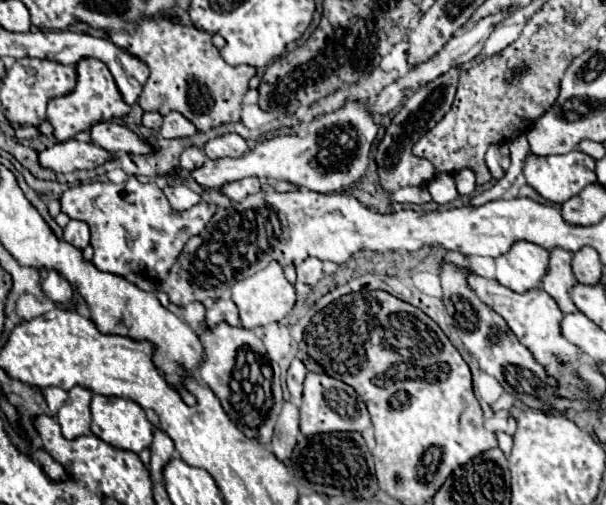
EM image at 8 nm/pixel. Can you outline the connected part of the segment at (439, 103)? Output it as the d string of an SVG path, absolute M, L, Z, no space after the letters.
M455 66L449 72L441 74L433 82L427 82L425 86L421 86L419 90L415 90L411 96L405 98L401 110L391 120L391 126L385 130L385 136L379 142L377 152L375 152L379 182L385 190L399 190L405 186L427 186L433 180L435 176L433 164L429 160L413 156L411 146L417 138L421 138L427 130L431 130L451 110L457 82L459 82L459 68Z

